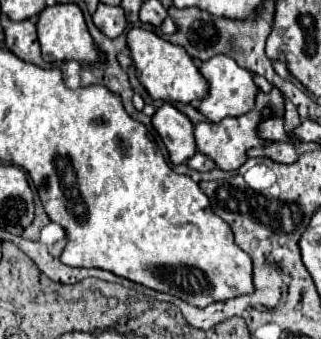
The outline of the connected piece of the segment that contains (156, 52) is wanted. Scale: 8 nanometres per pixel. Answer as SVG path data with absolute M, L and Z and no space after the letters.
M134 26L126 34L126 42L130 48L130 56L138 74L140 84L146 88L152 100L164 100L164 102L184 102L184 104L196 104L204 94L208 94L208 84L204 82L200 70L194 66L192 58L188 58L188 52L182 46L170 44L156 36L150 30Z

